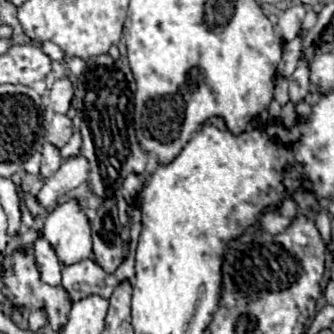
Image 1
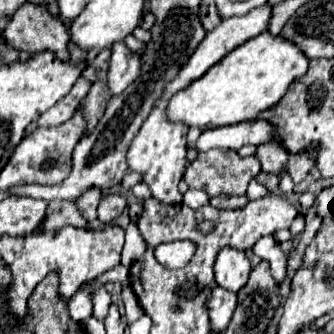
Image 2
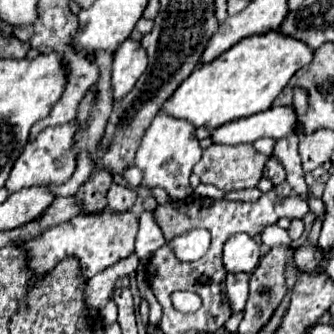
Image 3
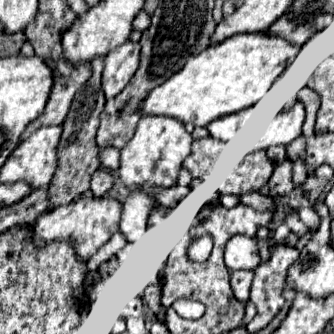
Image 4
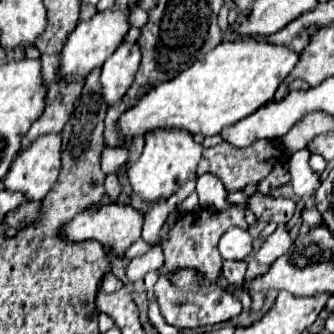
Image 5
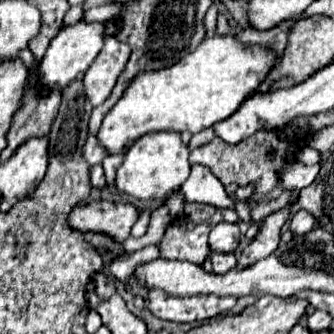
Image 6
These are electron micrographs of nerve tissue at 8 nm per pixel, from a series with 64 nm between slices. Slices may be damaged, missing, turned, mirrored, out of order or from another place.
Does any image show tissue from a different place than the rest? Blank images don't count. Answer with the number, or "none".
1

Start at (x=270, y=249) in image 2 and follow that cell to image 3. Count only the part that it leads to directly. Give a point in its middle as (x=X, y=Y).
(x=273, y=237)

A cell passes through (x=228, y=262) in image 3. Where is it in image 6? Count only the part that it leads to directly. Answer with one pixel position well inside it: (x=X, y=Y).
(x=225, y=237)

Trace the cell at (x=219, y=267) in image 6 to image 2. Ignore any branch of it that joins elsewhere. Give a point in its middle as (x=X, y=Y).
(x=222, y=307)

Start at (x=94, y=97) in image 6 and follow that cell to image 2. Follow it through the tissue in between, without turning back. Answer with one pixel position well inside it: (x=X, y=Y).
(x=125, y=68)

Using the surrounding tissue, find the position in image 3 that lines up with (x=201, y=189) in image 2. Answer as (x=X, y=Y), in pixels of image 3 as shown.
(x=211, y=182)

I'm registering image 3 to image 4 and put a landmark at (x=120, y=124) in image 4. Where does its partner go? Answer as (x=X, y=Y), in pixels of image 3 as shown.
(x=129, y=131)

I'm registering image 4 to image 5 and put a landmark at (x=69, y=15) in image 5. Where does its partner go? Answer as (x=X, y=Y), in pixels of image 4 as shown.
(x=65, y=12)

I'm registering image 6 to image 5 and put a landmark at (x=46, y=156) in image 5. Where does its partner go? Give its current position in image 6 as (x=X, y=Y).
(x=35, y=155)

